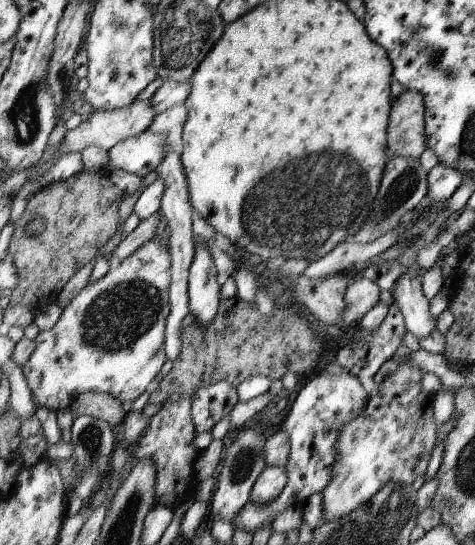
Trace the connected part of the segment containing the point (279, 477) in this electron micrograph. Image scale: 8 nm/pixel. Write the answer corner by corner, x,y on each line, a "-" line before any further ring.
266,466
253,486
253,504
268,504
274,501
285,489
288,482
287,469
280,466

